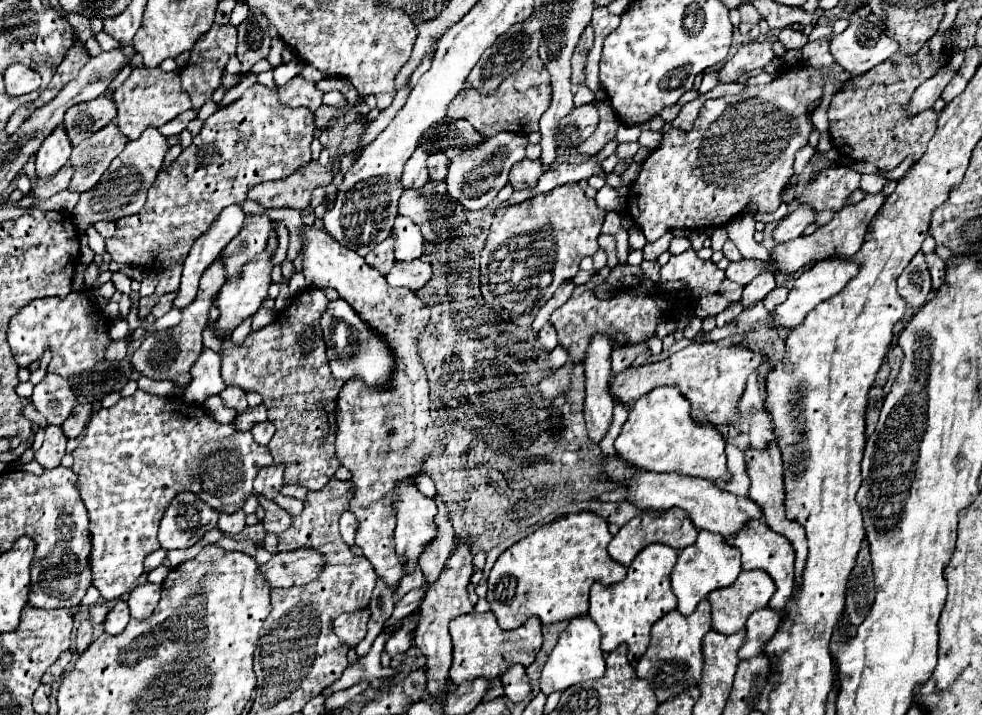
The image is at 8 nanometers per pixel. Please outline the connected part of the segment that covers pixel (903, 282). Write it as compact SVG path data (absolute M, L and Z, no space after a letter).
M919 251L905 267L905 271L899 275L897 287L899 287L899 295L905 299L911 311L917 311L921 305L925 305L927 295L931 293L931 277L927 271L923 251Z

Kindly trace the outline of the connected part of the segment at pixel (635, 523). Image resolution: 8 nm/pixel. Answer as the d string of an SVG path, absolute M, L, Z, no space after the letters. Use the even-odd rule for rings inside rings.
M673 507L671 511L667 509L667 511L663 511L661 515L659 513L655 513L655 515L651 515L649 511L643 511L643 513L639 513L637 517L633 517L631 521L627 521L621 529L619 529L619 533L613 537L613 541L609 543L609 555L615 559L615 561L619 561L619 563L623 563L623 565L629 565L631 563L631 559L643 549L643 547L647 547L647 545L651 545L651 543L665 543L665 545L669 545L669 547L675 547L675 549L683 549L685 545L693 545L695 543L695 539L697 539L697 527L691 523L691 519L689 519L689 515L685 513L685 511L681 511L681 509L677 509L677 507Z

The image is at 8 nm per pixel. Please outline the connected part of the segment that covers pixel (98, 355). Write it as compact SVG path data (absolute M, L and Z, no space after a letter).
M83 287L81 291L71 291L63 299L33 299L9 321L7 341L19 367L29 367L35 361L41 361L45 349L51 349L53 359L49 363L49 371L69 379L87 369L93 369L99 361L105 359L105 351L113 341L109 337L109 323L111 321L101 311L97 311L91 289Z

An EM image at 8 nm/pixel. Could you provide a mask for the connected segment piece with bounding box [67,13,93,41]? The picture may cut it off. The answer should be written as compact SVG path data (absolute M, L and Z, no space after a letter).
M69 13L69 15L67 15L67 21L71 23L75 35L77 35L81 41L87 41L87 39L93 35L87 17L81 17L81 15L75 15L75 13Z

